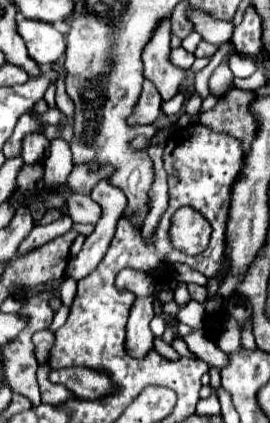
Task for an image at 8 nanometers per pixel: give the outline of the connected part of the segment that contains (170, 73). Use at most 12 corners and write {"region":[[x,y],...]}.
{"region":[[170,21],[142,53],[144,77],[164,101],[178,93],[184,69],[168,63]]}

